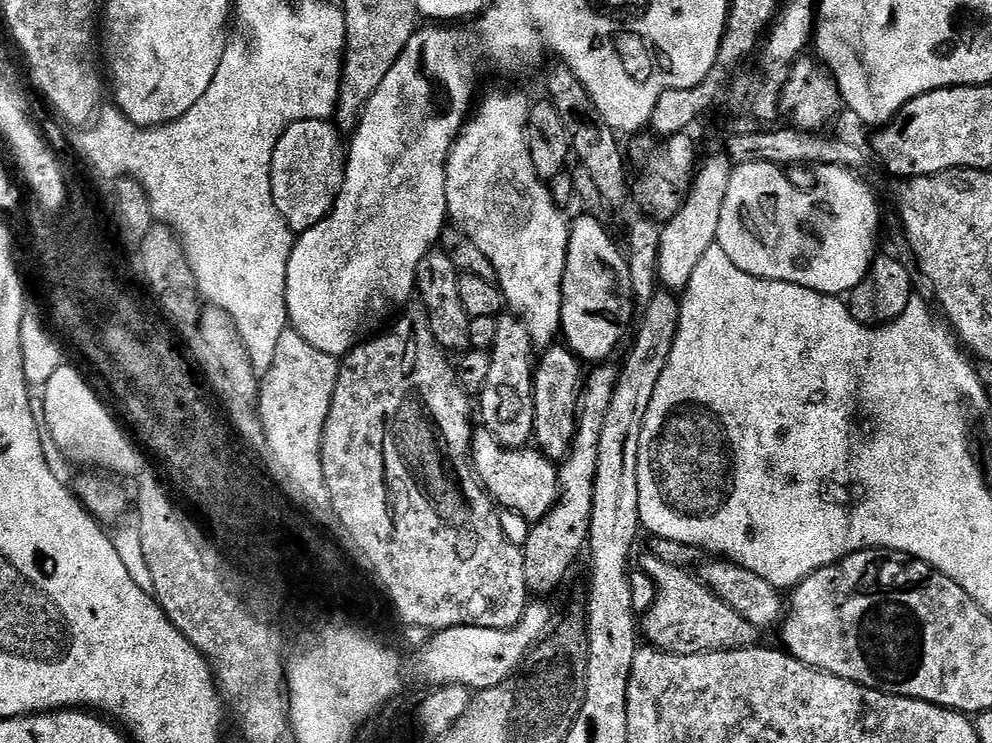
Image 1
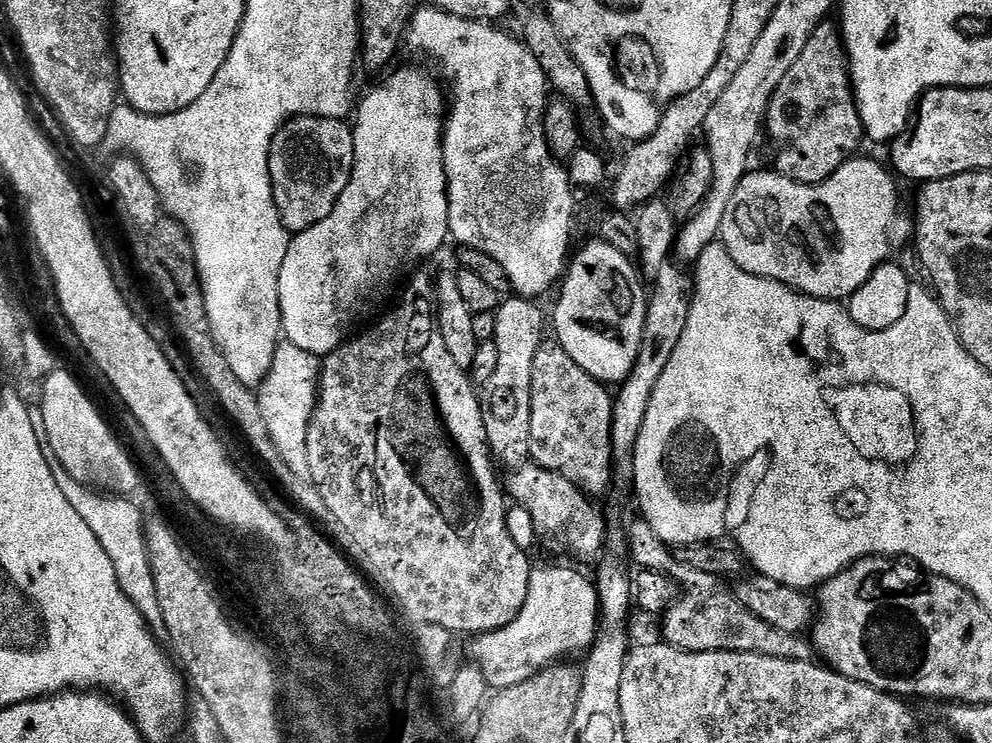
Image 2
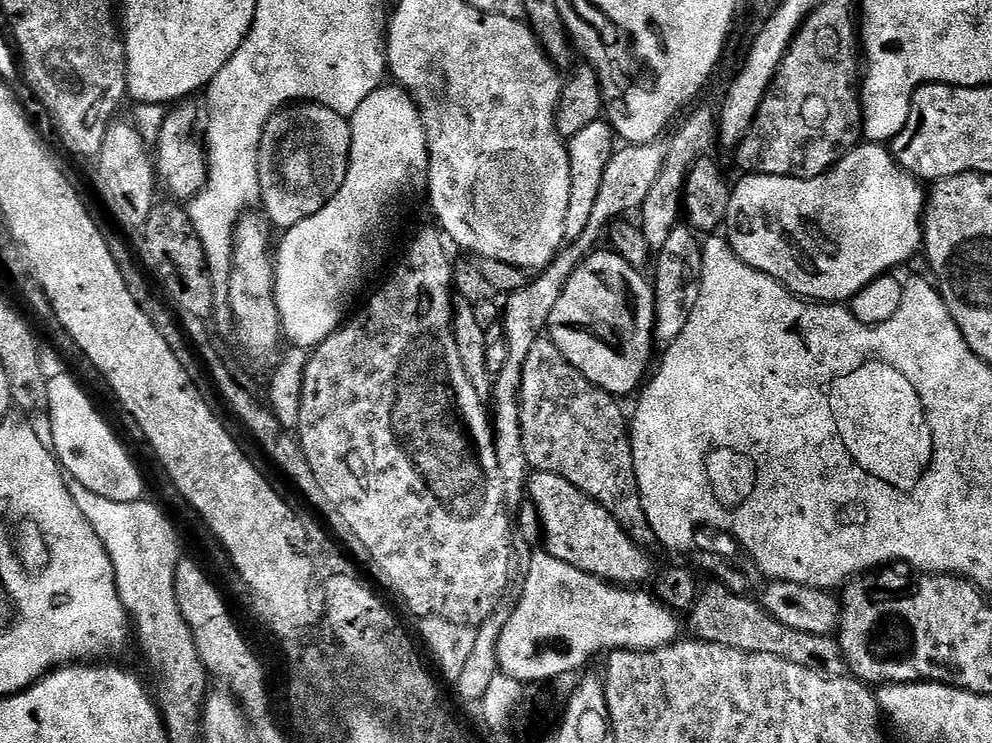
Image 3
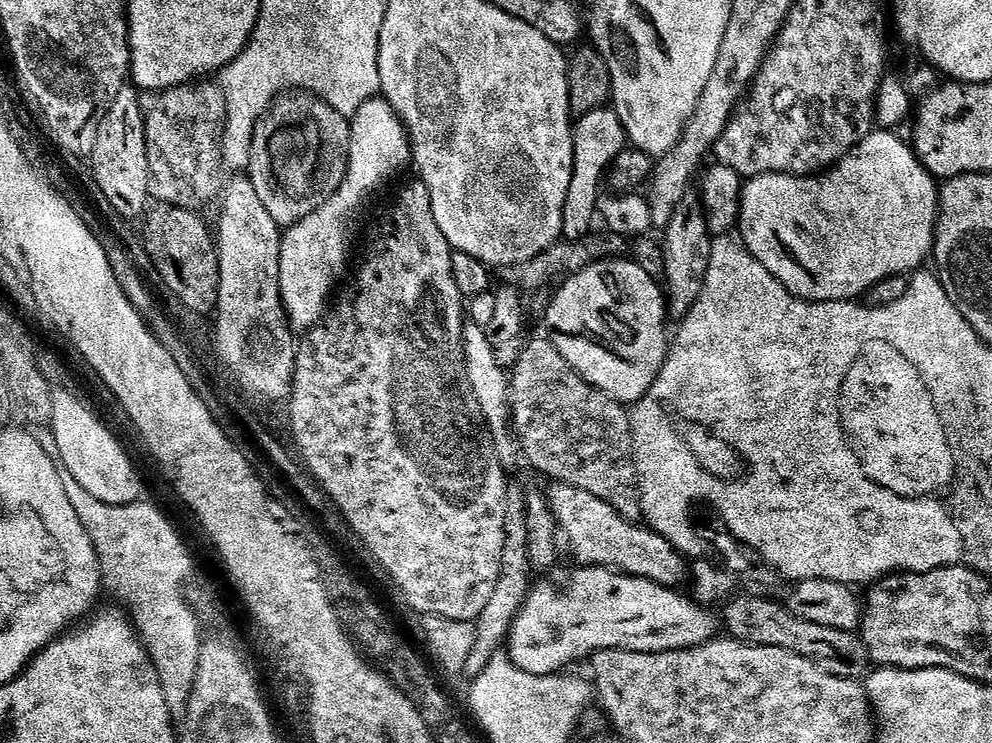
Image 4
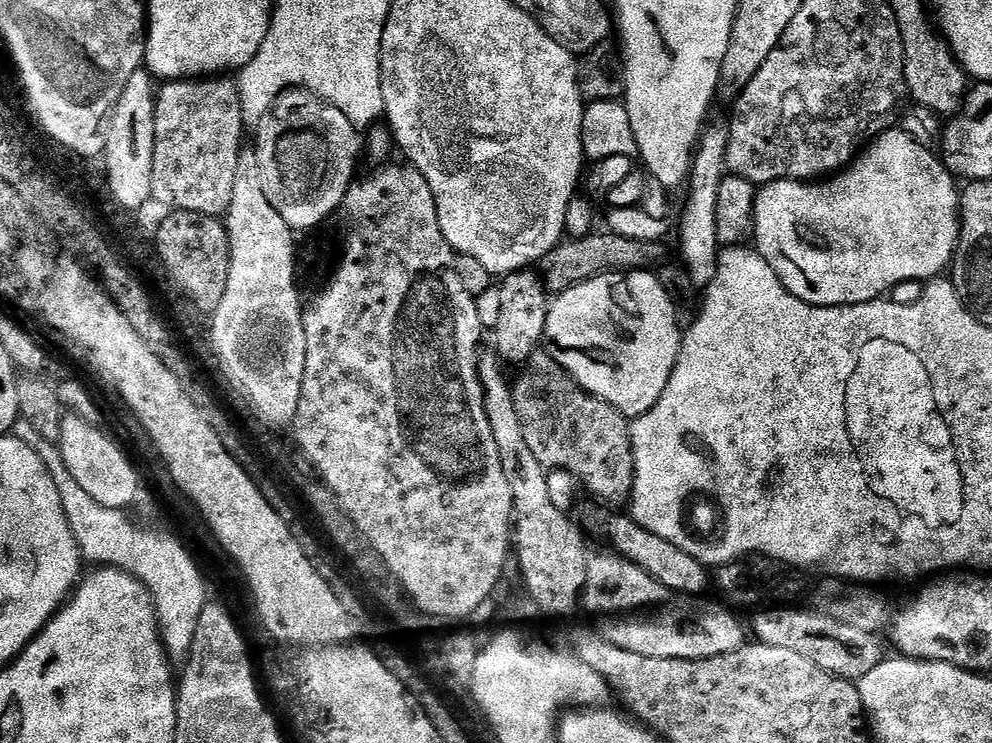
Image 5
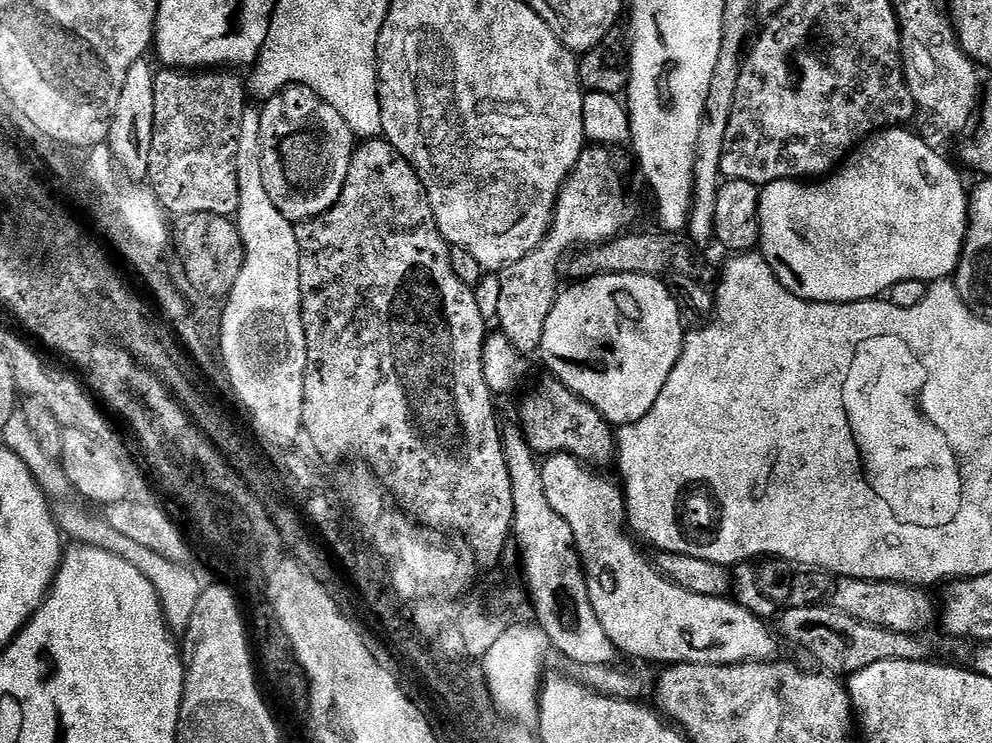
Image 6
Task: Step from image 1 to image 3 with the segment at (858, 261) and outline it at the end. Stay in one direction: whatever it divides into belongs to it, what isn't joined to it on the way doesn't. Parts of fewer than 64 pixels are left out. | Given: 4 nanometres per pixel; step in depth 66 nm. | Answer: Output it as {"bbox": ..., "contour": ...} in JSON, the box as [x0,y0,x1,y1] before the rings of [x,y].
{"bbox":[726,142,926,302],"contour":[[[871,142],[861,143],[857,148],[846,153],[827,174],[815,176],[809,180],[796,180],[792,176],[758,176],[748,174],[743,177],[745,180],[735,181],[732,197],[728,203],[728,214],[726,217],[726,228],[732,231],[730,243],[738,258],[754,270],[766,273],[770,278],[777,280],[784,285],[789,292],[809,302],[848,302],[851,301],[868,283],[874,282],[880,276],[891,273],[899,264],[904,264],[915,252],[921,251],[924,242],[924,222],[926,219],[926,192],[922,189],[921,181],[905,170],[896,161],[895,156],[883,144]]]}

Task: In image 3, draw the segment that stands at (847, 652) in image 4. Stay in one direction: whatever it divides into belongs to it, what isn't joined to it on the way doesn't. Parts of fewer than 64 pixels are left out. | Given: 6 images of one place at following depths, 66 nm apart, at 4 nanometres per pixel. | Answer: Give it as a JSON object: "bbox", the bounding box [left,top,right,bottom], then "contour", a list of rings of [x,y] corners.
{"bbox":[686,582,849,676],"contour":[[[712,582],[709,588],[707,585],[692,605],[690,615],[692,617],[686,620],[686,624],[692,627],[691,635],[695,639],[754,654],[774,654],[774,658],[786,658],[786,662],[806,666],[827,676],[843,676],[849,671],[848,661],[835,635],[806,634],[806,630],[794,630],[771,616],[763,603],[750,596],[734,594],[725,584]]]}

